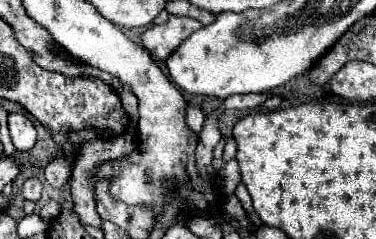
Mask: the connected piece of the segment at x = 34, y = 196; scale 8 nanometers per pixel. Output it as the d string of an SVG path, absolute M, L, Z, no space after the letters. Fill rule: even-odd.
M28 178L24 180L24 186L22 186L22 194L26 200L32 200L32 202L38 202L40 196L42 196L42 182L38 178Z

